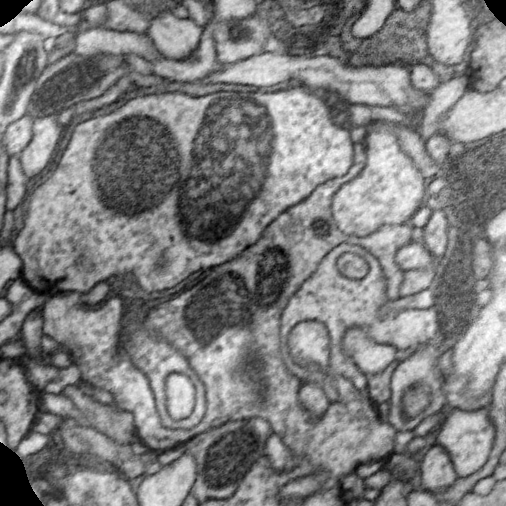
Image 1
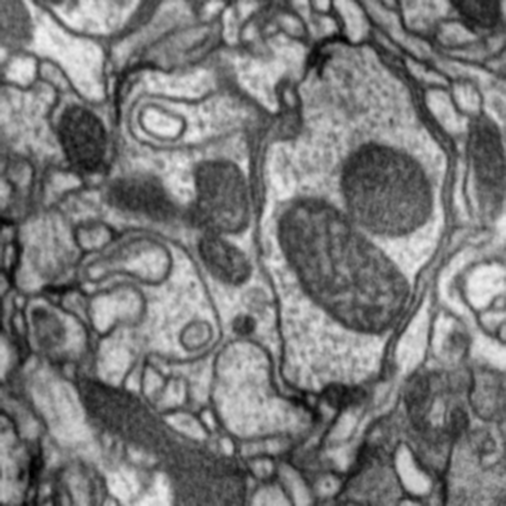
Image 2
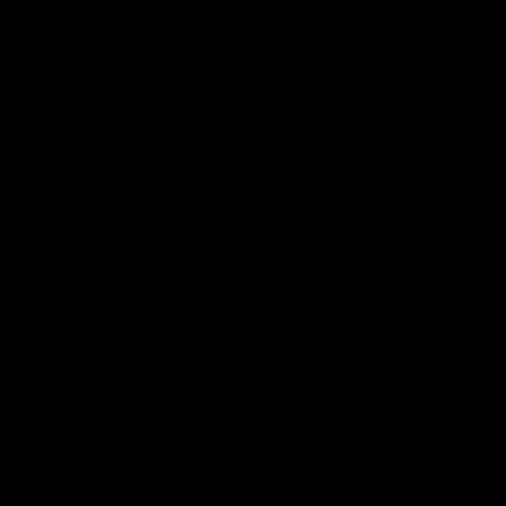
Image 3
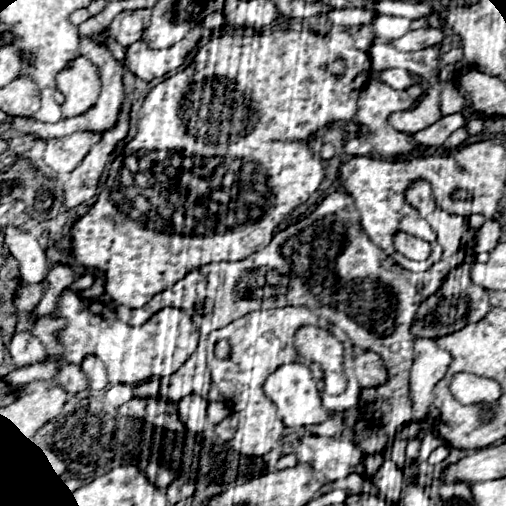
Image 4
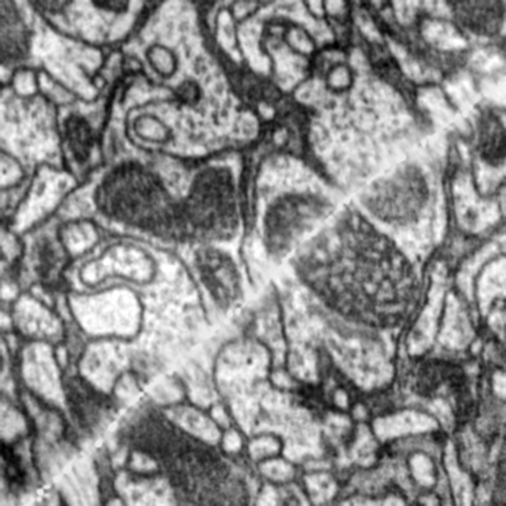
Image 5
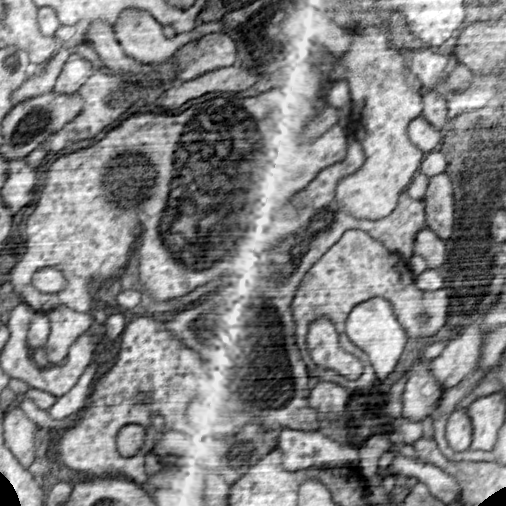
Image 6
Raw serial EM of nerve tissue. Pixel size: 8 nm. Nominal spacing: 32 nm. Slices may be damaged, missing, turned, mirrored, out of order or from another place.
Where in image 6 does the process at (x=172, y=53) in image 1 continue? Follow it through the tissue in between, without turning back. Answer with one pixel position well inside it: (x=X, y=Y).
(x=142, y=35)

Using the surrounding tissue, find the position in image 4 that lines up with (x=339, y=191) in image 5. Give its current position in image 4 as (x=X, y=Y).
(x=252, y=138)

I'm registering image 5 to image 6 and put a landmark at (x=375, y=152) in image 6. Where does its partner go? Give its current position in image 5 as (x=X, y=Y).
(x=274, y=399)

